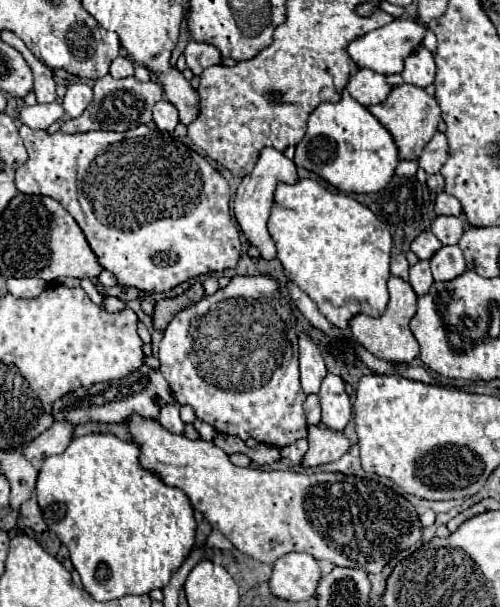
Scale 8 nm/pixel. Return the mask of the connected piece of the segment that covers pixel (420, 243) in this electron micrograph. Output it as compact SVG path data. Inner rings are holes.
M423 232L419 234L413 244L411 244L411 250L419 256L419 260L429 260L443 244L431 234L431 232Z

